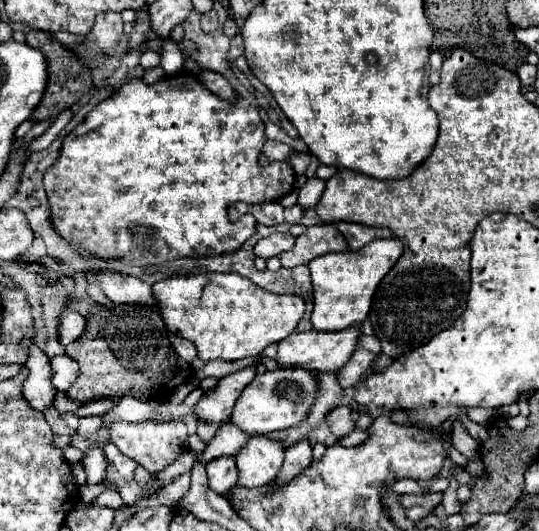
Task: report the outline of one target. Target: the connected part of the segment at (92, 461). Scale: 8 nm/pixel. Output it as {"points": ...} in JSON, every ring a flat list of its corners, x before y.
{"points":[[89,448,81,460,81,466,87,472,87,484,99,484,105,480,105,456,101,448]]}

